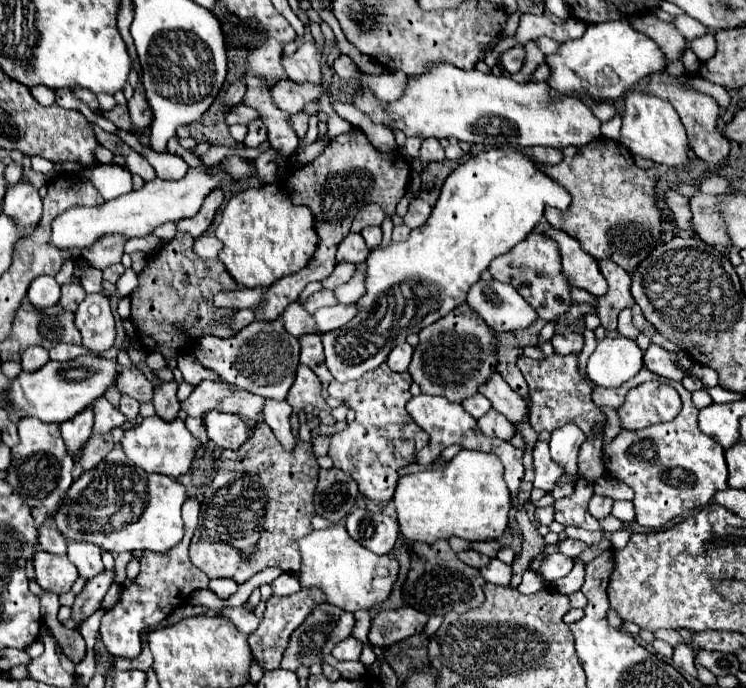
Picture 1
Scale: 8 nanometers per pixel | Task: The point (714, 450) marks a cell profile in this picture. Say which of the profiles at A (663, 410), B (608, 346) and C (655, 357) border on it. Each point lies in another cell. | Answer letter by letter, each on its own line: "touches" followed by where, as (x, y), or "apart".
A: touches (659, 422)
B: touches (622, 384)
C: touches (660, 376)

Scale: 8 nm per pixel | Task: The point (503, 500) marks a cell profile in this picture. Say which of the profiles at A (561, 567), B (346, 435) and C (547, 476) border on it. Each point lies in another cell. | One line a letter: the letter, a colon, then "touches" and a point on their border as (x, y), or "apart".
A: apart
B: touches (395, 488)
C: apart

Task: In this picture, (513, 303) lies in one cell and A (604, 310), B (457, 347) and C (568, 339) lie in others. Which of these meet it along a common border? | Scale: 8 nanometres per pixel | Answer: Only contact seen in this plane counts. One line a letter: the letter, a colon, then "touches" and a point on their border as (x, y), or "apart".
A: apart
B: touches (478, 317)
C: apart

